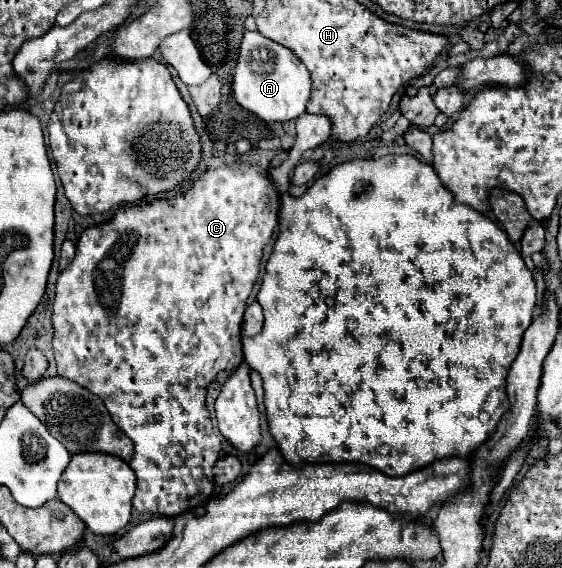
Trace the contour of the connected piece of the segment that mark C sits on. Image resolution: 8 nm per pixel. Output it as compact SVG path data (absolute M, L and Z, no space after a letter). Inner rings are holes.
M244 164L222 166L216 170L208 170L206 174L196 178L192 188L178 198L154 200L152 204L146 206L120 208L112 220L100 226L90 226L80 234L74 260L68 264L64 272L60 272L52 314L54 328L52 347L58 374L102 396L102 402L106 404L112 420L118 424L118 428L122 428L122 432L126 432L126 436L130 436L130 440L134 440L134 456L128 464L138 476L138 490L132 500L138 512L152 512L156 516L178 516L186 510L206 504L212 496L212 488L214 488L212 466L220 456L220 438L214 434L212 420L206 410L206 386L214 380L214 376L220 370L234 370L244 360L242 342L240 342L242 316L246 310L246 300L260 274L262 248L272 238L272 232L278 224L278 208L280 208L280 196L272 188L270 178L266 184L266 178L268 176L258 166L244 166Z

